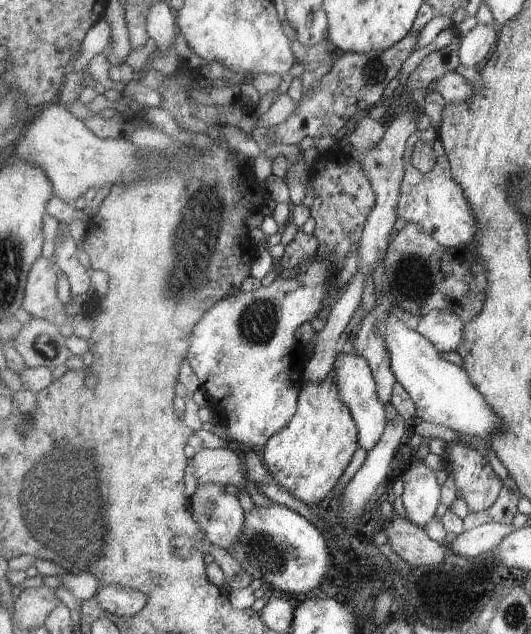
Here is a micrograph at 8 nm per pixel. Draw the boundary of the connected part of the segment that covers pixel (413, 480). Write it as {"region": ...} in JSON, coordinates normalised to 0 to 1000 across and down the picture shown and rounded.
{"region":[[[774,724],[770,740],[755,752],[761,760],[761,774],[755,782],[766,819],[789,831],[800,831],[812,819],[827,817],[827,800],[834,800],[834,762],[827,762],[823,743],[804,737],[795,726]]]}

